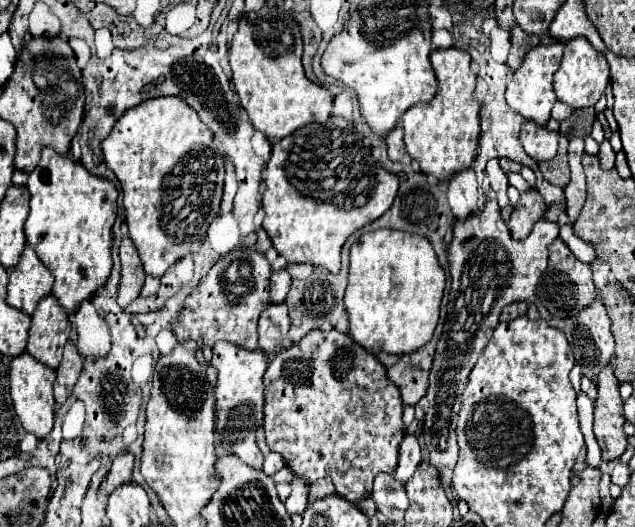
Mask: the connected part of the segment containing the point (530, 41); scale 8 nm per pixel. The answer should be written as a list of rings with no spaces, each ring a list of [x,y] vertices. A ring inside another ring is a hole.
[[[514,26],[512,30],[512,48],[510,48],[510,54],[508,54],[508,68],[512,72],[516,72],[522,64],[522,58],[542,42],[540,36],[536,34],[526,34],[524,30],[520,30],[518,26]]]

